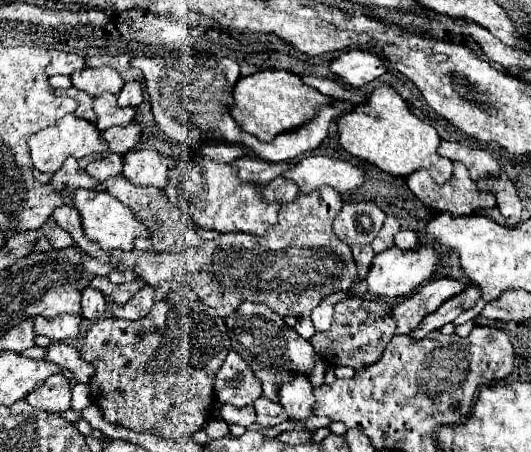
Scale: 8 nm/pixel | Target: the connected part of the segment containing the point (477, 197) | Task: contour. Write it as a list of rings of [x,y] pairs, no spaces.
[[[455,163],[453,179],[445,185],[437,185],[431,179],[427,169],[419,169],[411,173],[405,181],[407,181],[407,187],[425,205],[439,211],[449,211],[451,215],[457,215],[457,217],[471,215],[487,207],[495,207],[493,193],[479,191],[477,185],[467,175],[467,167],[461,163]]]

